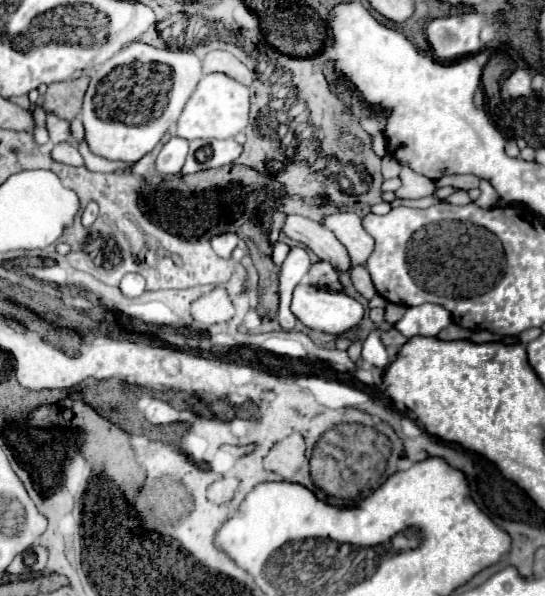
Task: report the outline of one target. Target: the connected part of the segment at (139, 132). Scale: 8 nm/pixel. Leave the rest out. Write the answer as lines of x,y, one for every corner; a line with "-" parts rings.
141,42
119,50
93,74
83,100
81,120
89,150
107,160
141,160
179,120
201,74
201,60
187,50
159,50

